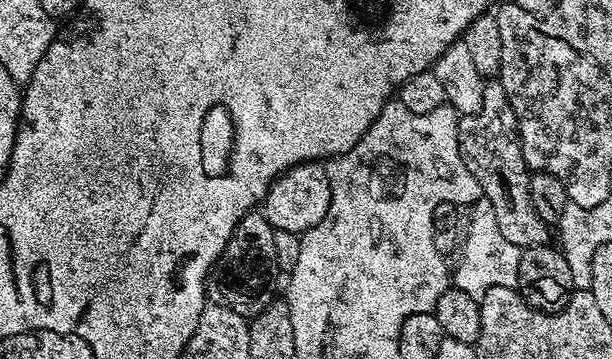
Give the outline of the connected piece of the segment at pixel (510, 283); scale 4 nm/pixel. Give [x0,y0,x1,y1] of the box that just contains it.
[452,196,521,300]

